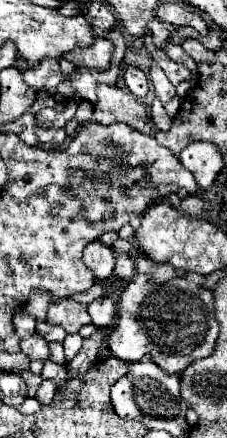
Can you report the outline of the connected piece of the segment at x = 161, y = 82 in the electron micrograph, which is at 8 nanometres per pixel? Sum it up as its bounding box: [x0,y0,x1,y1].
[150,63,176,103]

